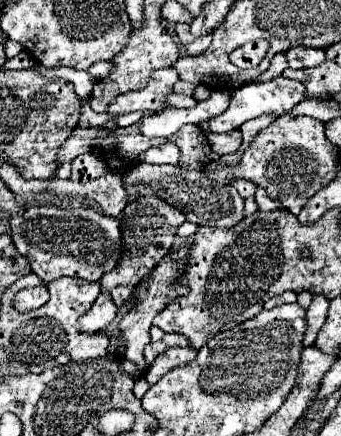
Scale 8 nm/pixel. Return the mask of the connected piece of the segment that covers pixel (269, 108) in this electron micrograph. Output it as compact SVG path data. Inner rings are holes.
M277 77L273 81L267 81L267 83L247 83L239 89L233 91L233 97L231 97L231 105L225 113L221 113L219 117L213 117L209 121L209 129L213 133L227 133L231 129L239 129L245 121L253 119L253 117L259 117L261 113L273 113L273 115L283 115L287 113L293 105L297 105L299 101L307 99L305 97L305 89L299 81L291 81L291 79L285 79L285 77Z

